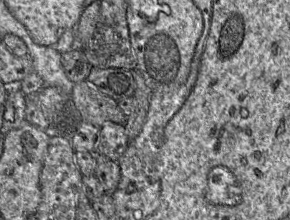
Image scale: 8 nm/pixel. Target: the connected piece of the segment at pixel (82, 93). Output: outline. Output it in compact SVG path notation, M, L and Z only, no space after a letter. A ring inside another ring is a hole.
M88 81L74 83L71 99L82 121L100 128L107 122L126 124L127 117L118 107L117 101L102 94Z

